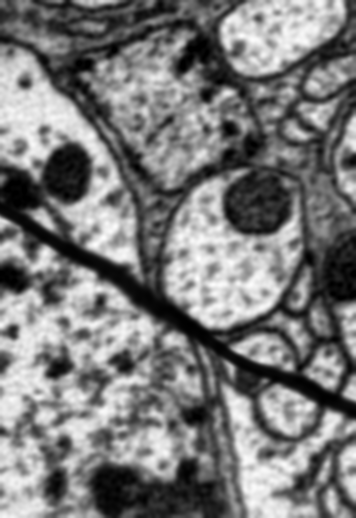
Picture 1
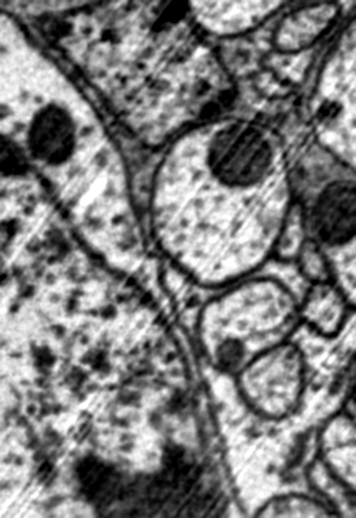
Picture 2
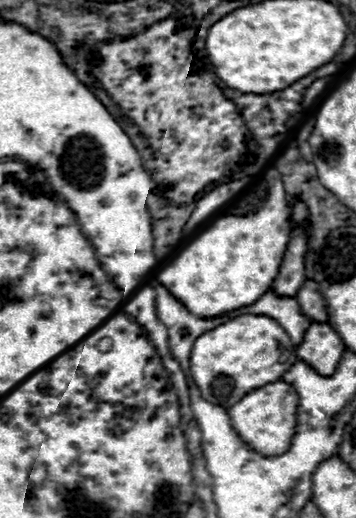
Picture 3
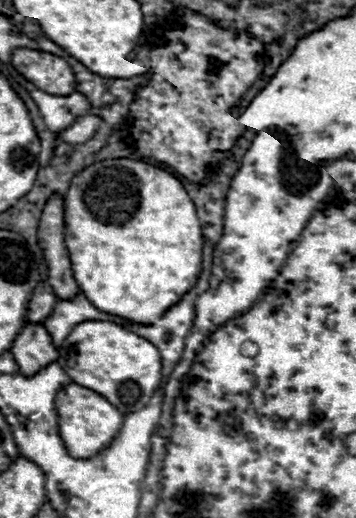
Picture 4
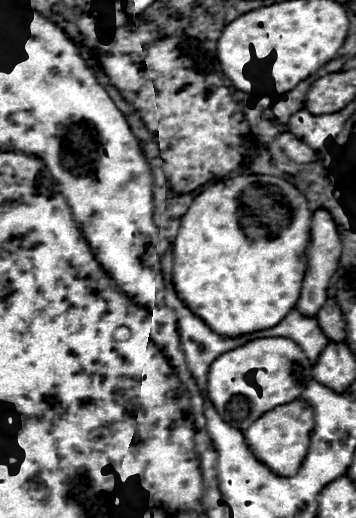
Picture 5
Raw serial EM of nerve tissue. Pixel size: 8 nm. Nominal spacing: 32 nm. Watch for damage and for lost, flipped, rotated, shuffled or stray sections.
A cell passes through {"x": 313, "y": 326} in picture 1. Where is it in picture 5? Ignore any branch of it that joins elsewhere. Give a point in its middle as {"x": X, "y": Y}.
{"x": 329, "y": 319}

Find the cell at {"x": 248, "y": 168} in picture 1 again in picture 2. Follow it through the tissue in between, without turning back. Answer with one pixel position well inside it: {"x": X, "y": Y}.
{"x": 219, "y": 198}

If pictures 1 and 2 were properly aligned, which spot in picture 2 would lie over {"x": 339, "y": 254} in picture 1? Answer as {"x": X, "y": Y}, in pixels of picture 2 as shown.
{"x": 324, "y": 203}

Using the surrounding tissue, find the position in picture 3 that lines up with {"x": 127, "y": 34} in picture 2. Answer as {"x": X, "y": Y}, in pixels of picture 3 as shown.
{"x": 162, "y": 67}

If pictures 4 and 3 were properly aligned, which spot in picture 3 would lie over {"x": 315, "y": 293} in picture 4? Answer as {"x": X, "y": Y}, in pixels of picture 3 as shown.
{"x": 62, "y": 284}

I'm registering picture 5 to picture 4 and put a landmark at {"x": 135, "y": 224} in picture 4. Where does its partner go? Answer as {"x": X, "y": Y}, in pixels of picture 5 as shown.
{"x": 239, "y": 240}

